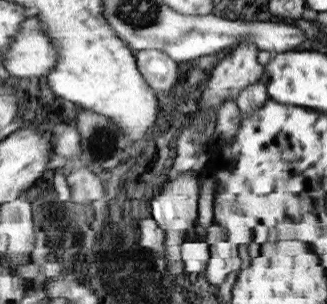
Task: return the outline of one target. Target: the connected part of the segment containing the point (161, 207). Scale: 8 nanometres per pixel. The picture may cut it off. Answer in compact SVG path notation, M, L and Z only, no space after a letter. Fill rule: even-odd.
M182 173L178 178L168 180L163 186L163 192L153 197L151 214L157 220L160 228L165 233L166 246L180 246L192 236L194 226L198 220L198 198L200 198L199 173Z

